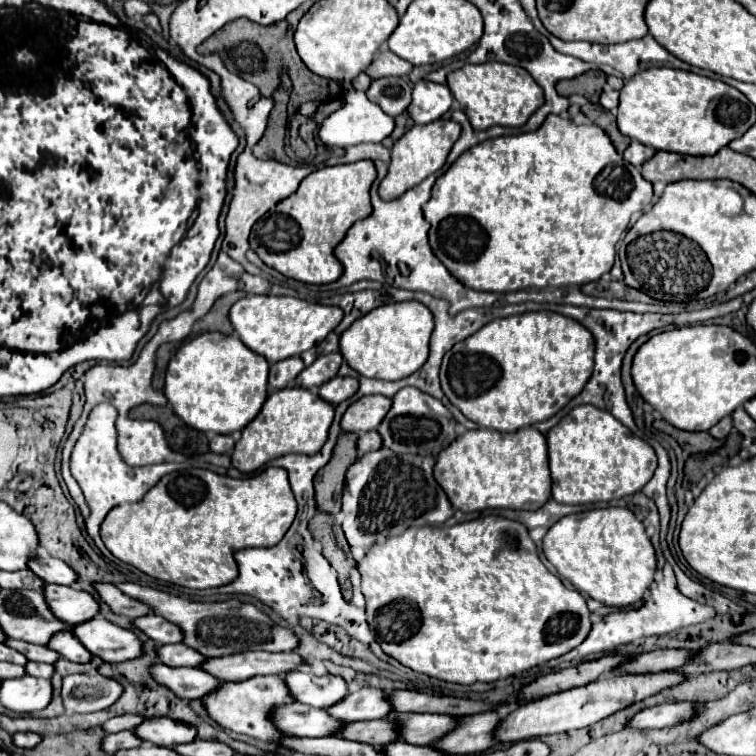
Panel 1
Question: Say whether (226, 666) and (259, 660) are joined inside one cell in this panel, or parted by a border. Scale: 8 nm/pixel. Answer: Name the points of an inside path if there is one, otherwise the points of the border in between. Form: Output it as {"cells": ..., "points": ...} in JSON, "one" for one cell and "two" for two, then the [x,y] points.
{"cells":"one","points":[[244,669]]}

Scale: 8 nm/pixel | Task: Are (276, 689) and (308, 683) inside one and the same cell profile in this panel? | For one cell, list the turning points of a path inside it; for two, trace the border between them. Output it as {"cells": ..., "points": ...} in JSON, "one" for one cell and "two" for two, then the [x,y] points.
{"cells":"two","points":[[286,676],[285,681],[287,687],[289,688],[291,695],[296,699],[296,702]]}

